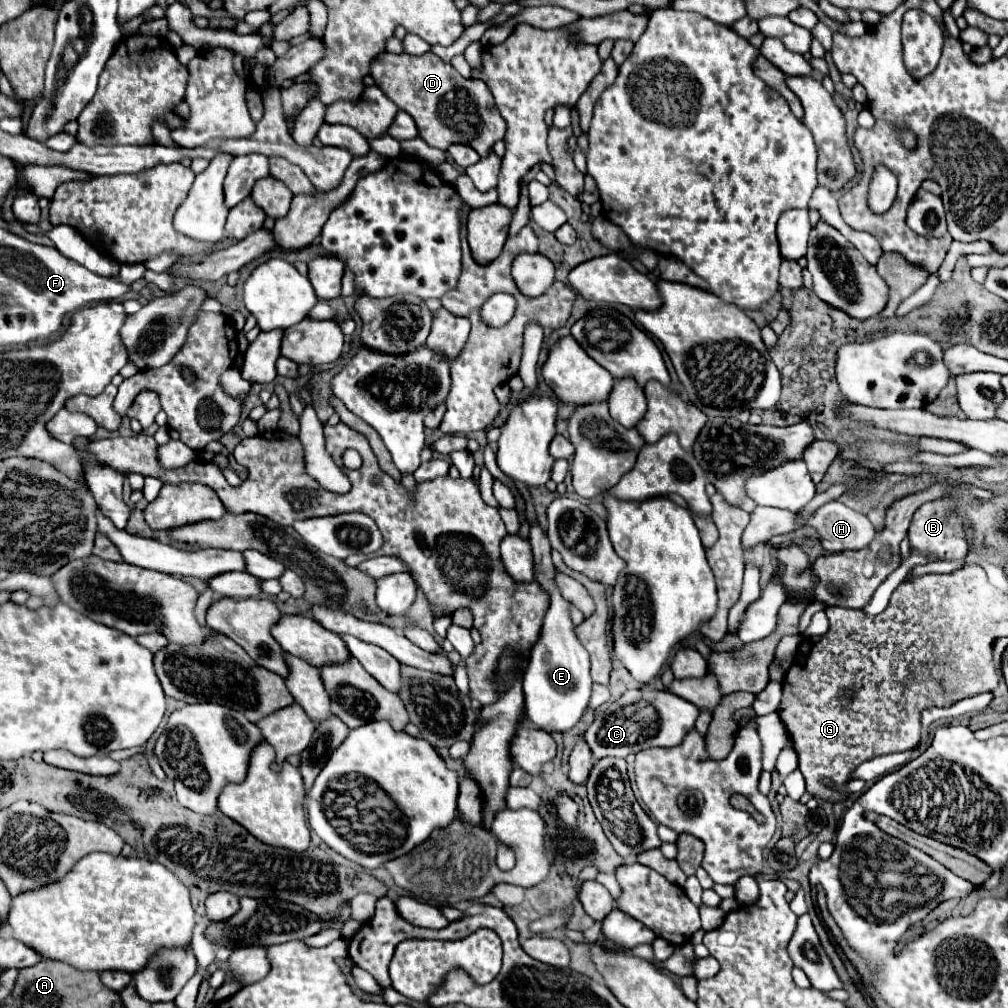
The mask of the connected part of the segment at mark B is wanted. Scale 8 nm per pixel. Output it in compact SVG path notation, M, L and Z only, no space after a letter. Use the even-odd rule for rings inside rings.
M929 501L915 511L911 527L909 527L911 549L915 549L923 555L935 557L939 561L959 561L959 559L967 557L965 535L961 531L959 519L955 519L951 507L953 507L953 501Z

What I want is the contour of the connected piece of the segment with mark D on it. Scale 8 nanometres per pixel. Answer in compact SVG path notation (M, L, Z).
M383 51L371 61L369 75L399 109L413 117L419 137L431 147L445 151L453 143L465 143L479 149L479 155L483 157L489 153L493 143L505 135L505 121L499 117L499 109L487 85L483 85L481 79L461 77L453 65L443 63L431 51L419 57Z

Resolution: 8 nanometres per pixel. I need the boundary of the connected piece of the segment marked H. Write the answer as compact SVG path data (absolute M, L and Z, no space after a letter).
M839 501L819 507L805 523L817 529L823 547L831 553L865 549L877 537L877 529L865 515Z

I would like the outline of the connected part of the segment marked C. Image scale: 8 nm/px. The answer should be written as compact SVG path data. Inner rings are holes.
M625 691L621 699L611 703L605 711L595 715L595 721L585 731L585 741L593 751L593 757L627 757L629 753L639 753L649 747L673 747L683 741L683 737L695 727L699 709L677 697L671 691Z

